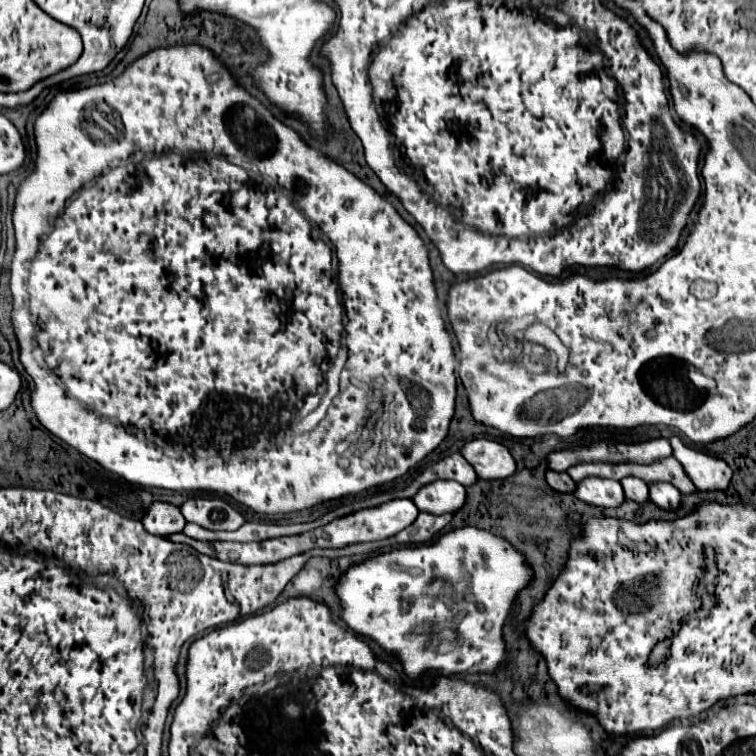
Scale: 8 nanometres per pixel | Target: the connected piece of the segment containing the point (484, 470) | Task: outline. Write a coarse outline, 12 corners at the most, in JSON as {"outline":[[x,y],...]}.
{"outline":[[473,440],[461,450],[477,478],[515,472],[509,450],[495,440]]}

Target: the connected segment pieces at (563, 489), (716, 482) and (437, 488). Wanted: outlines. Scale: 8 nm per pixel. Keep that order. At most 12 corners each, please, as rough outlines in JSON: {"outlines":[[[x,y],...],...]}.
{"outlines":[[[547,470],[547,484],[555,492],[573,494],[577,484],[567,472]],[[671,438],[673,456],[701,492],[727,490],[731,468]],[[453,480],[425,484],[411,500],[421,512],[453,514],[465,488]]]}

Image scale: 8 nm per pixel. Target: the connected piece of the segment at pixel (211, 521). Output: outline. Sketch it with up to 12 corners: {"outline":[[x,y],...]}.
{"outline":[[217,496],[181,504],[187,522],[237,530],[245,518]]}

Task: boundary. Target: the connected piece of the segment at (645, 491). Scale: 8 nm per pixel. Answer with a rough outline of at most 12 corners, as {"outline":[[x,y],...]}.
{"outline":[[623,478],[625,496],[633,502],[647,502],[649,488],[639,478]]}

